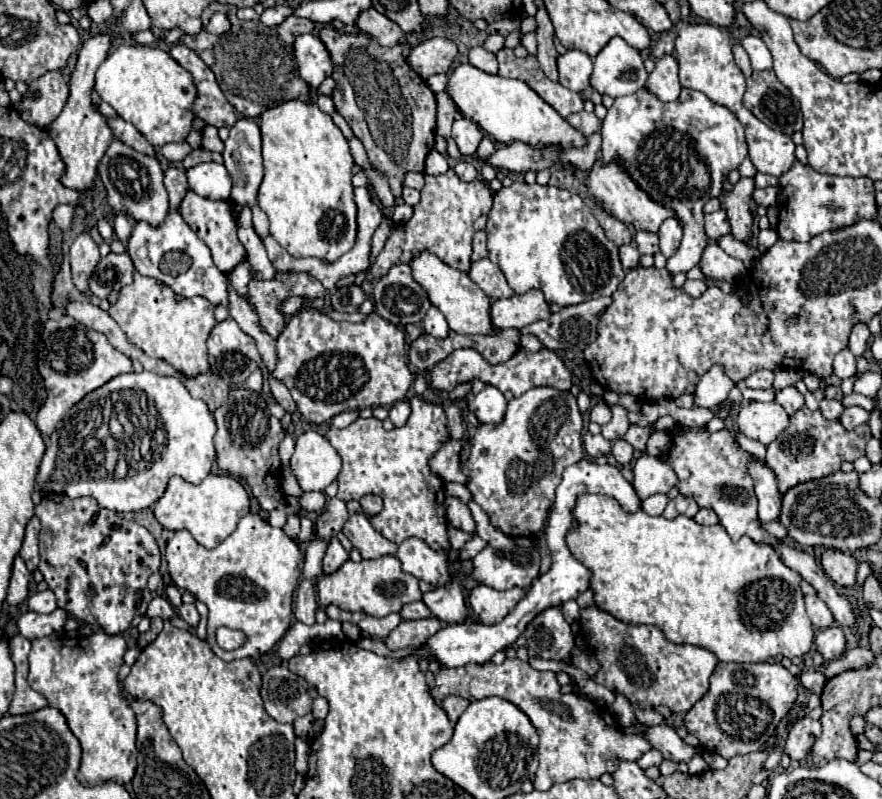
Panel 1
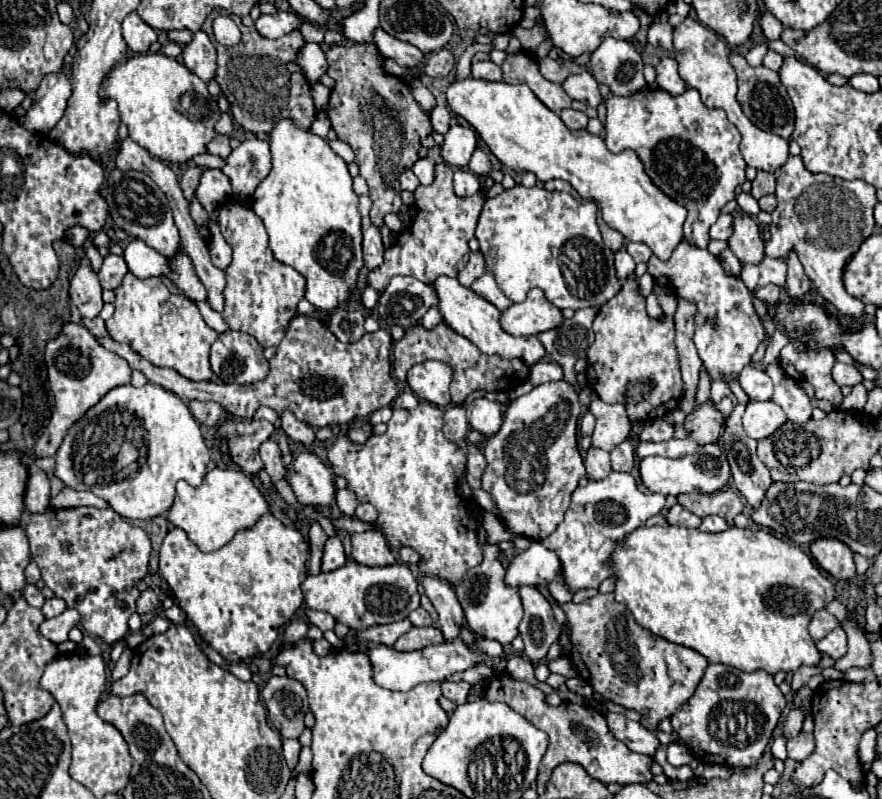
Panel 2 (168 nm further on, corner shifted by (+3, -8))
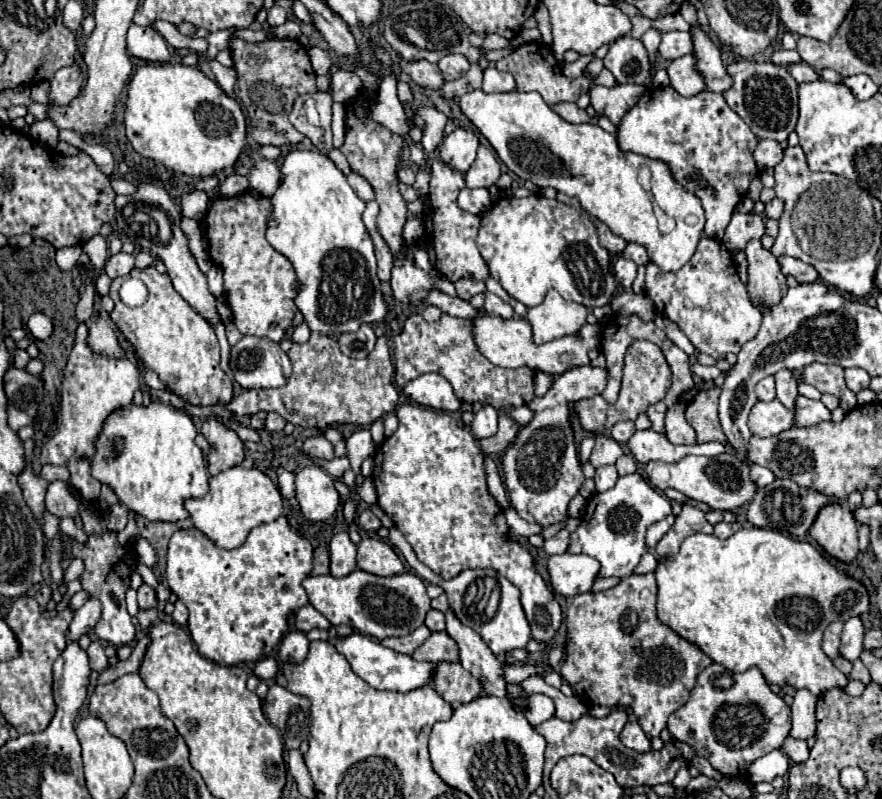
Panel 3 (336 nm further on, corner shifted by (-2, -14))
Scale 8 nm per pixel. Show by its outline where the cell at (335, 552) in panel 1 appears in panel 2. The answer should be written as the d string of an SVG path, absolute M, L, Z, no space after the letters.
M339 536L329 538L329 540L327 540L327 544L325 544L325 552L323 552L323 564L321 564L321 570L323 570L323 572L331 572L331 570L341 568L345 562L347 562L347 556L345 556L345 552L343 552L341 538L339 538Z

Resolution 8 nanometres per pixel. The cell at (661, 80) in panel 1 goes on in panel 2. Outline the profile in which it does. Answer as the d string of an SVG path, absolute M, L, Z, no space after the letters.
M673 56L661 58L661 62L657 66L657 86L675 96L683 94L687 90L685 80L677 72L677 60Z

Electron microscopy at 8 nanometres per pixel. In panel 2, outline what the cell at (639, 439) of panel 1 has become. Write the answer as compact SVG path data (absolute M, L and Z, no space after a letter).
M663 418L655 420L655 422L647 422L643 432L641 432L641 440L649 440L649 442L663 442L663 440L671 440L675 432L675 426L665 422Z

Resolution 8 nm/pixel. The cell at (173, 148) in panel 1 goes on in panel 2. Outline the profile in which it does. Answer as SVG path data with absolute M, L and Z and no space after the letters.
M201 154L201 156L193 158L193 162L201 168L221 168L221 166L225 166L225 160L221 156L213 156L213 154Z

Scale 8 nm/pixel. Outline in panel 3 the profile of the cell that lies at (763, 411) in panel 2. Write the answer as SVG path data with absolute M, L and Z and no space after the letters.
M778 400L756 402L748 418L752 434L760 438L778 436L780 432L792 428L792 424L794 424L794 412L788 410L784 404L780 404Z

